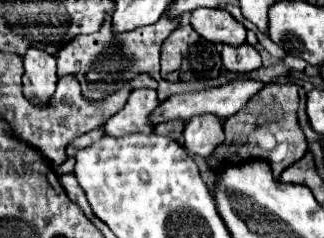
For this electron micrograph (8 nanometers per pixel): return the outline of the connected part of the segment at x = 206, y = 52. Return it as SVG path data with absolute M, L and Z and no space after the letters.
M191 26L171 32L161 48L161 76L169 82L189 80L187 74L213 80L221 72L221 54L215 44L207 44Z

